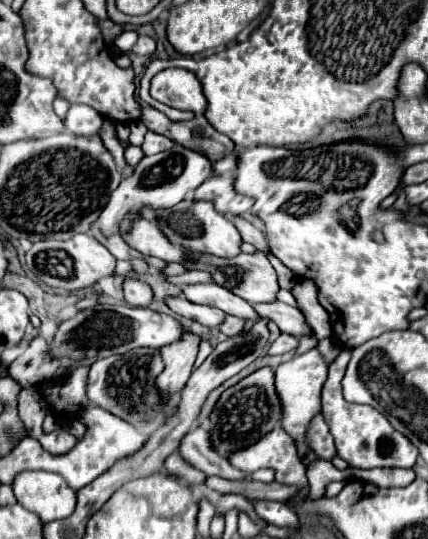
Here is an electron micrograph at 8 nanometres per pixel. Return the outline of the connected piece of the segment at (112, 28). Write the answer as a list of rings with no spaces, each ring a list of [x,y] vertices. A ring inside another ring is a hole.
[[[101,20],[99,26],[103,28],[103,38],[107,40],[107,44],[111,42],[111,38],[113,38],[115,34],[121,34],[123,31],[123,27],[120,24],[111,22],[111,20]]]

